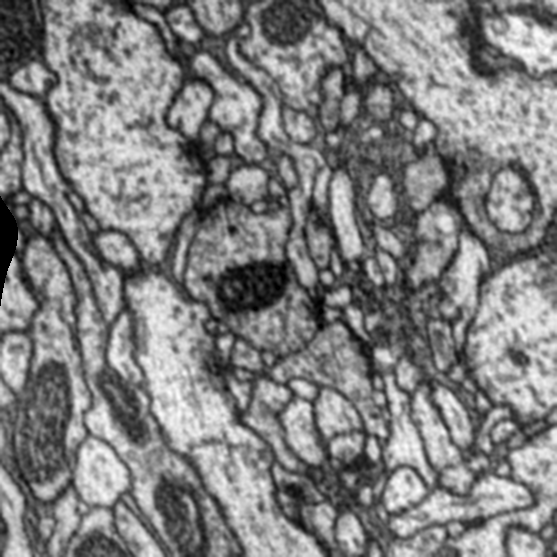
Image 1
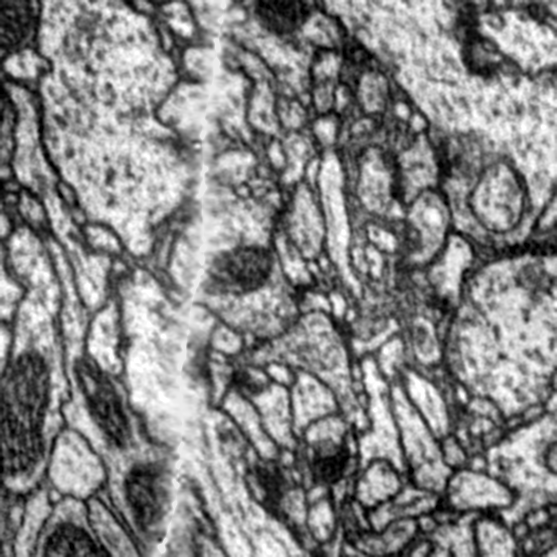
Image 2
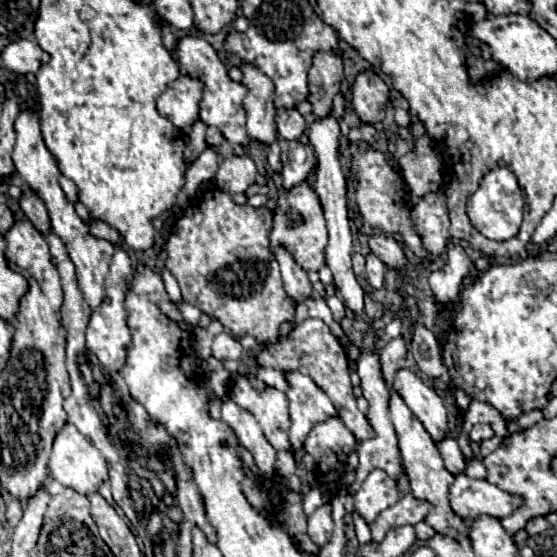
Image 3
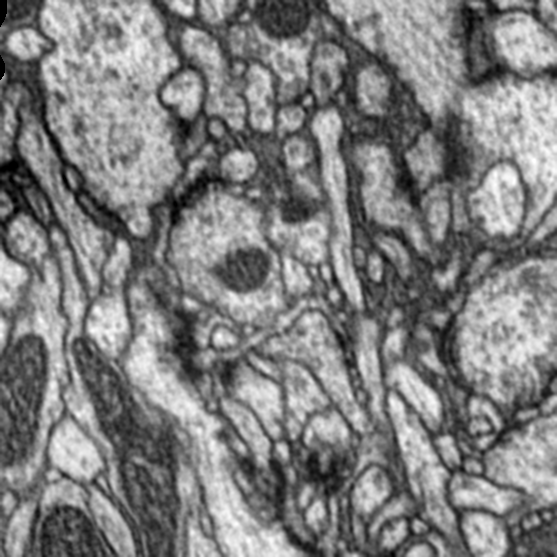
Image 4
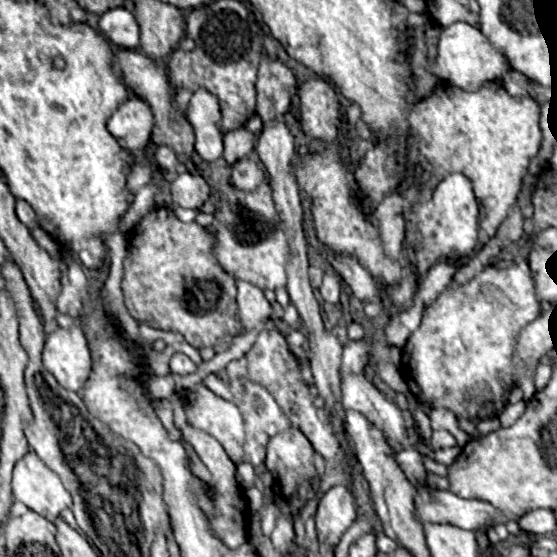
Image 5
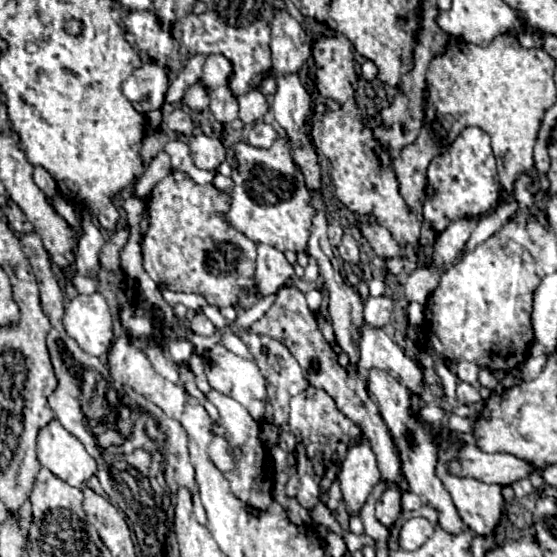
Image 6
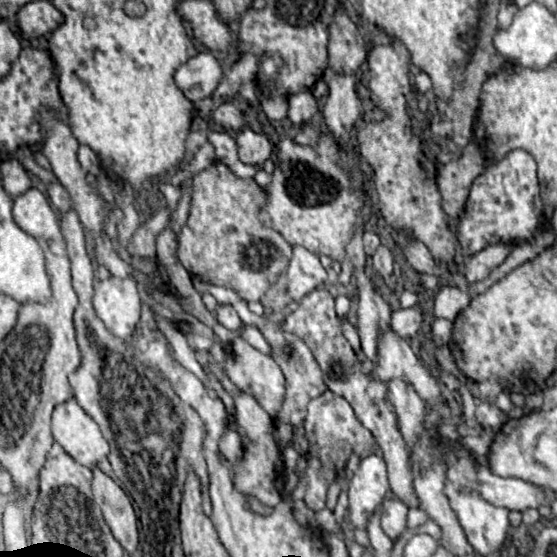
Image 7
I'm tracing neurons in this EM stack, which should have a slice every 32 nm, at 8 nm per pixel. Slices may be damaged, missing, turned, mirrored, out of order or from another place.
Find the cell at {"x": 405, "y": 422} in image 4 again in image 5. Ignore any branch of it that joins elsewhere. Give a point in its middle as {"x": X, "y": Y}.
{"x": 394, "y": 497}

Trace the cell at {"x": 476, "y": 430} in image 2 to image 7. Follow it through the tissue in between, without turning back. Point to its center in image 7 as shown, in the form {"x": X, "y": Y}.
{"x": 488, "y": 415}

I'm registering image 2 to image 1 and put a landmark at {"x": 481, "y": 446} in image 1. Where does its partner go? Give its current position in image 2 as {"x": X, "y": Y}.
{"x": 458, "y": 441}

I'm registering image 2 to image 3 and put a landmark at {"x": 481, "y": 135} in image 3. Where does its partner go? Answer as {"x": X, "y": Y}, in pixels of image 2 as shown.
{"x": 482, "y": 128}

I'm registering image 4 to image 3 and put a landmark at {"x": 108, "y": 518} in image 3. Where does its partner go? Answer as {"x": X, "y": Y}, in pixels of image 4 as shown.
{"x": 104, "y": 507}

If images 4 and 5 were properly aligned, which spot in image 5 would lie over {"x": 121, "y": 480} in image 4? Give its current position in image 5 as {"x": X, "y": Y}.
{"x": 86, "y": 511}

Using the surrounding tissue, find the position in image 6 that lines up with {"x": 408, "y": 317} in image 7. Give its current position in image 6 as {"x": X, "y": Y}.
{"x": 380, "y": 304}

